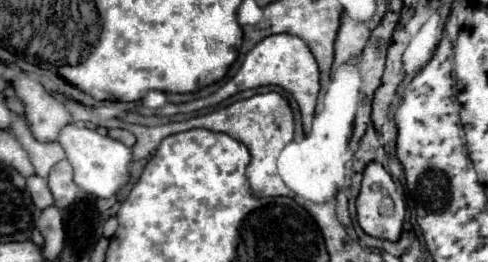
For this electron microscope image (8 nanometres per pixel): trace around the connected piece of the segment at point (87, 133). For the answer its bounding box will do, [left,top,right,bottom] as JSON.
[58,126,132,198]

